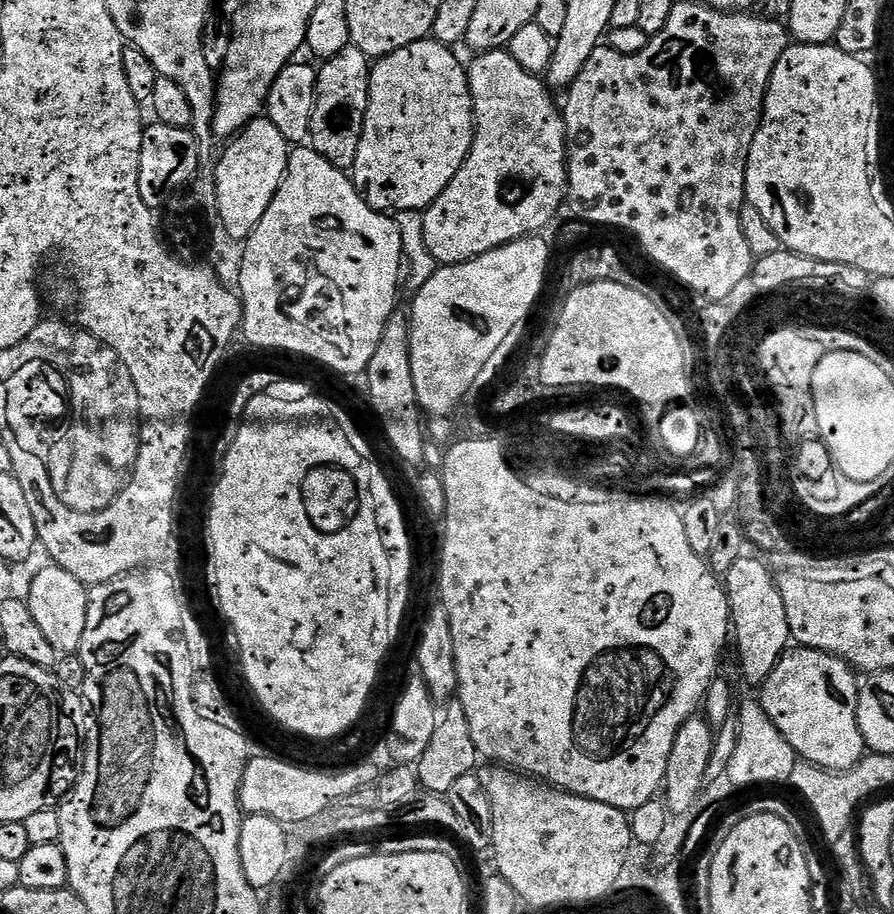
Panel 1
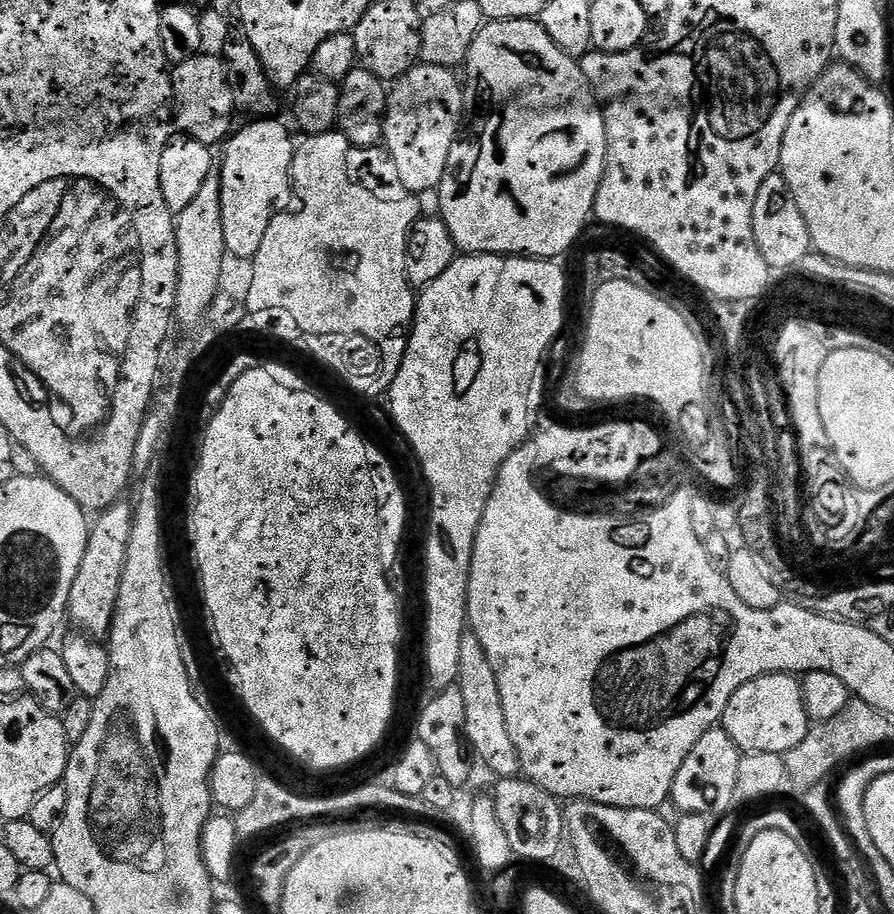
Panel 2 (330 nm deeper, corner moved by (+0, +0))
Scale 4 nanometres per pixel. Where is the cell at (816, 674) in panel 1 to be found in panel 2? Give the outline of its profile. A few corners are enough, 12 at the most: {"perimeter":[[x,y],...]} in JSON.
{"perimeter":[[775,672],[730,698],[741,753],[789,752],[810,727],[801,681]]}

